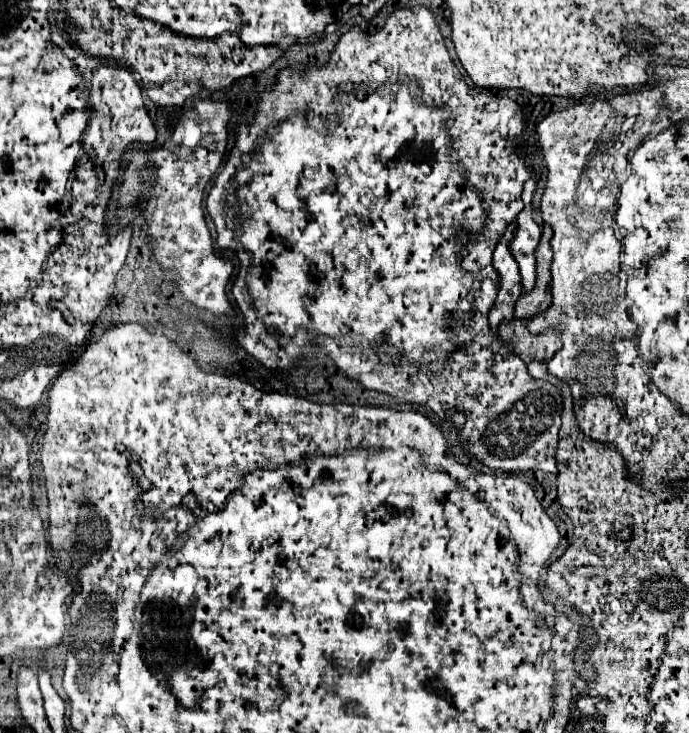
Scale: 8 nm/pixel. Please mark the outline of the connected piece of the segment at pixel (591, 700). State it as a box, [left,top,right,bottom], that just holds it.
[577,695,597,717]

